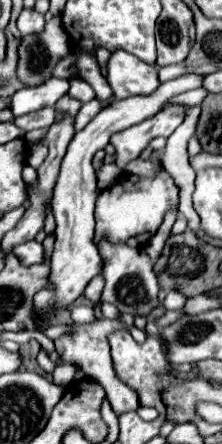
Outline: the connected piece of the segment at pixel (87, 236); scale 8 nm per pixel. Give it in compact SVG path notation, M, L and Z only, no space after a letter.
M182 75L176 77L172 81L162 83L152 95L136 95L130 99L112 99L108 101L102 111L82 129L74 135L74 139L68 145L68 151L62 159L62 167L60 167L60 177L58 183L54 187L54 199L52 199L52 211L56 217L56 243L54 243L54 253L52 253L52 273L50 273L50 281L54 285L54 291L40 291L34 297L34 307L36 307L36 323L40 325L40 321L54 309L54 307L66 307L72 301L76 301L86 283L102 273L100 271L100 255L96 245L92 243L92 235L94 235L94 203L96 197L100 193L100 189L96 187L96 175L94 175L94 167L92 167L92 157L96 151L104 149L108 145L108 139L112 133L122 131L126 127L132 127L136 123L142 123L144 119L154 117L172 97L190 91L190 89L198 89L202 87L202 79L204 75Z

